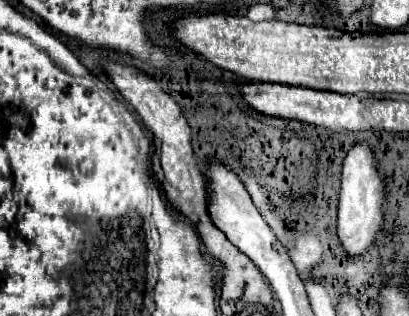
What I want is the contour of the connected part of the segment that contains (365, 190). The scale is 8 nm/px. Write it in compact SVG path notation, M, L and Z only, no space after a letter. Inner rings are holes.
M358 144L348 152L344 160L340 204L338 204L338 236L348 254L364 254L372 246L374 236L384 222L382 198L384 198L384 182L378 176L376 158L366 144Z

